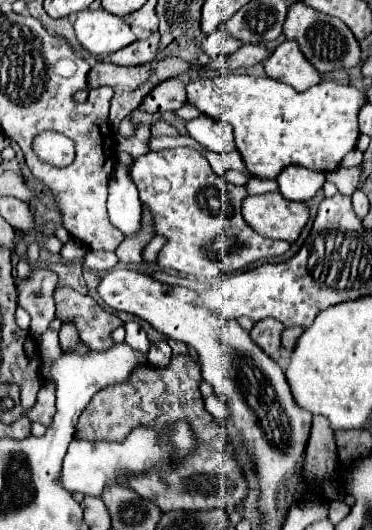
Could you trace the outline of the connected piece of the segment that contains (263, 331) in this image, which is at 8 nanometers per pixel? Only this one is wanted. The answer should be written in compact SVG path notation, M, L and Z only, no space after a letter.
M266 318L254 324L254 328L250 330L250 338L272 358L272 360L280 360L280 352L282 352L282 332L284 332L284 324L280 324L278 320Z

